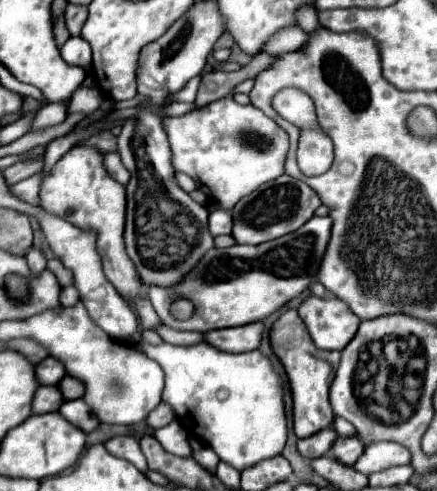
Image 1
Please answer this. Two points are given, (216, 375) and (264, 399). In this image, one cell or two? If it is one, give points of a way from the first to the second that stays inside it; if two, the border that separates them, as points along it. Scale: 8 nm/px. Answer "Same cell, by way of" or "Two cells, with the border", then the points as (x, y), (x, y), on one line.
Same cell, by way of (243, 380)

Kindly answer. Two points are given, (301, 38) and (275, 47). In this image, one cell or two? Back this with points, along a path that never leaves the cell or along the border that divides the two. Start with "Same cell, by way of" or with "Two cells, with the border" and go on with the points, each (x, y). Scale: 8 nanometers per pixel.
Same cell, by way of (288, 42)

